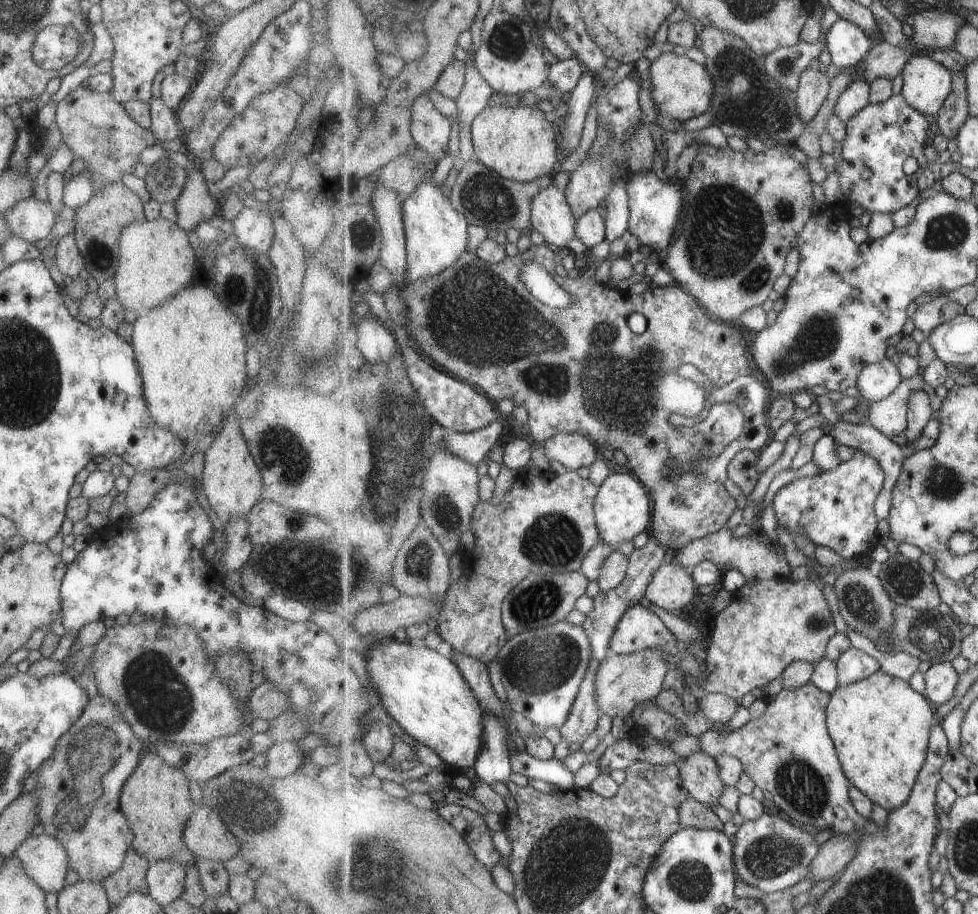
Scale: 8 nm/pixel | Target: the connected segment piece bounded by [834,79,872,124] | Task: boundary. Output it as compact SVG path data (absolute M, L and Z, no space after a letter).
M860 79L852 82L851 86L843 92L834 112L844 124L849 122L855 114L859 114L870 102L872 86L870 82Z

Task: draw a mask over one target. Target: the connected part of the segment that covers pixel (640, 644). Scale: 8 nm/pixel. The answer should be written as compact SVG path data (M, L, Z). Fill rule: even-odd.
M641 604L625 612L611 638L611 652L628 656L652 647L663 648L670 655L680 650L675 636L656 614Z

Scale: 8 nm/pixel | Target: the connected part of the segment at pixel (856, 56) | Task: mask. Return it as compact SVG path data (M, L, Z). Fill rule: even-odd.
M839 18L827 32L828 51L838 69L856 66L874 47L868 33L846 18Z

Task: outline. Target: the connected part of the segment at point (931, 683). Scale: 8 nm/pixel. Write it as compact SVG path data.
M951 661L935 663L926 672L926 696L937 705L949 702L959 686L960 674L953 668Z

